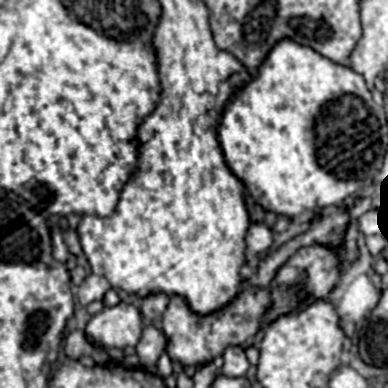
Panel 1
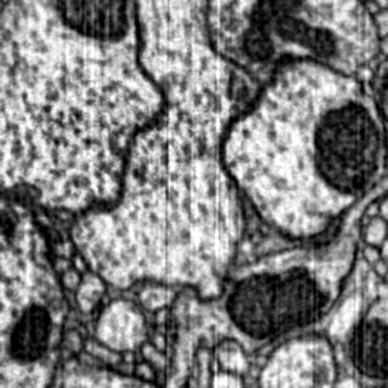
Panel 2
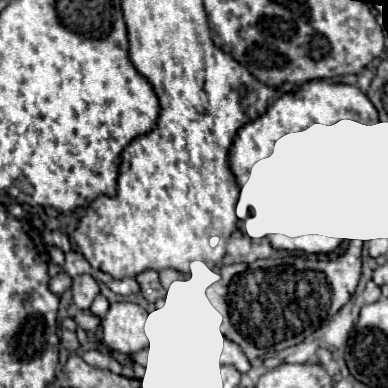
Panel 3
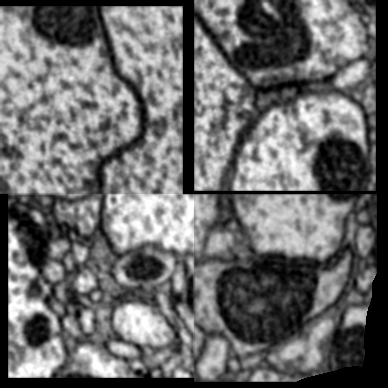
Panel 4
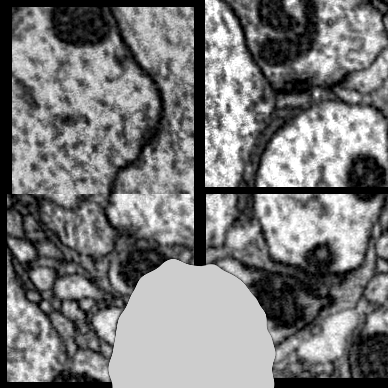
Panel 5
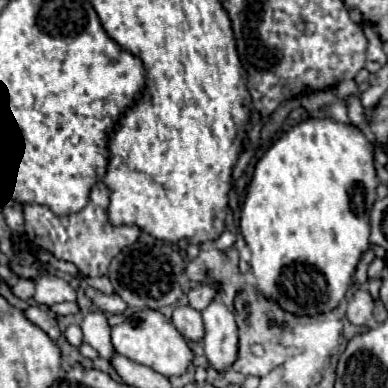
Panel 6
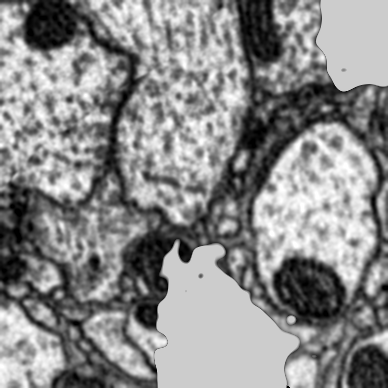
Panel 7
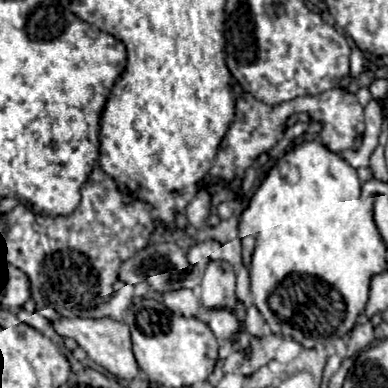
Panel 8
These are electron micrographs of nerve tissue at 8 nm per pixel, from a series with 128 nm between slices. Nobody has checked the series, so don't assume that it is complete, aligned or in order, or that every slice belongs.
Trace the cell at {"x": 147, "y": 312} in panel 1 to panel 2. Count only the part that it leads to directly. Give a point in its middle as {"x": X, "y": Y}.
{"x": 153, "y": 296}

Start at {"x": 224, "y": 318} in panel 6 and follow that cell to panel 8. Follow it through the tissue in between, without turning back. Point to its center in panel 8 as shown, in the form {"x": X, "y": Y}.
{"x": 219, "y": 284}

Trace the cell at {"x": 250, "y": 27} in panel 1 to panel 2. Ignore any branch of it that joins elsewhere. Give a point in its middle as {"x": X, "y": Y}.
{"x": 258, "y": 17}

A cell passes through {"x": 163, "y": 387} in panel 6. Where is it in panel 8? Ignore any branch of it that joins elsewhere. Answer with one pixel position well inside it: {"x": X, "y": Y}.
{"x": 109, "y": 344}

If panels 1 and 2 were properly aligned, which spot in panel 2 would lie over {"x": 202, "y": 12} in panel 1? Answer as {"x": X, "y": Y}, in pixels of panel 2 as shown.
{"x": 202, "y": 12}

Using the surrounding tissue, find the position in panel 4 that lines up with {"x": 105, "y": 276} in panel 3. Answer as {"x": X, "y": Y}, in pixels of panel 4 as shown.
{"x": 113, "y": 266}

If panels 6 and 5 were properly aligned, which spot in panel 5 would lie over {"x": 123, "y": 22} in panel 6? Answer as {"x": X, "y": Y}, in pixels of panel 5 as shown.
{"x": 134, "y": 28}

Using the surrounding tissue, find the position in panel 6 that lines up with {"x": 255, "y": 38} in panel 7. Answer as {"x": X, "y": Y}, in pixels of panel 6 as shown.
{"x": 247, "y": 46}

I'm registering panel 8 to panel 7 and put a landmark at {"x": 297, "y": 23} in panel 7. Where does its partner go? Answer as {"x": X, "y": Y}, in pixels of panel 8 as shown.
{"x": 279, "y": 34}

